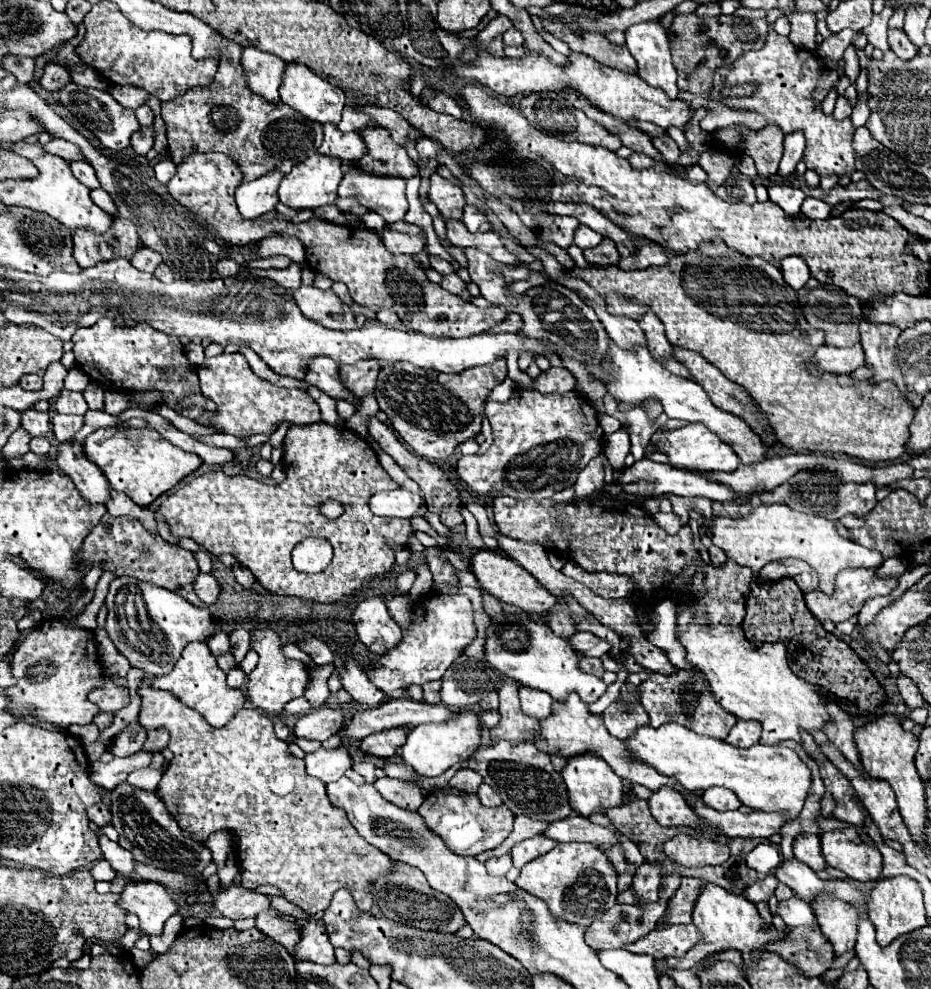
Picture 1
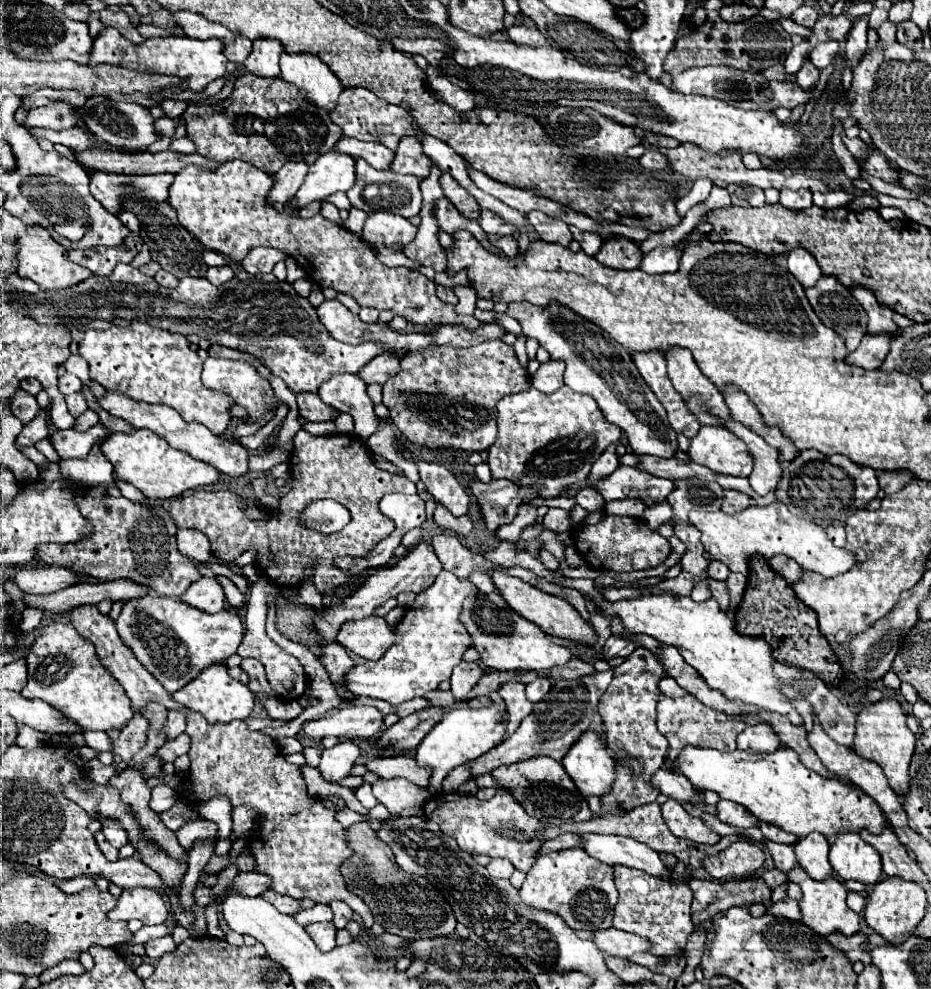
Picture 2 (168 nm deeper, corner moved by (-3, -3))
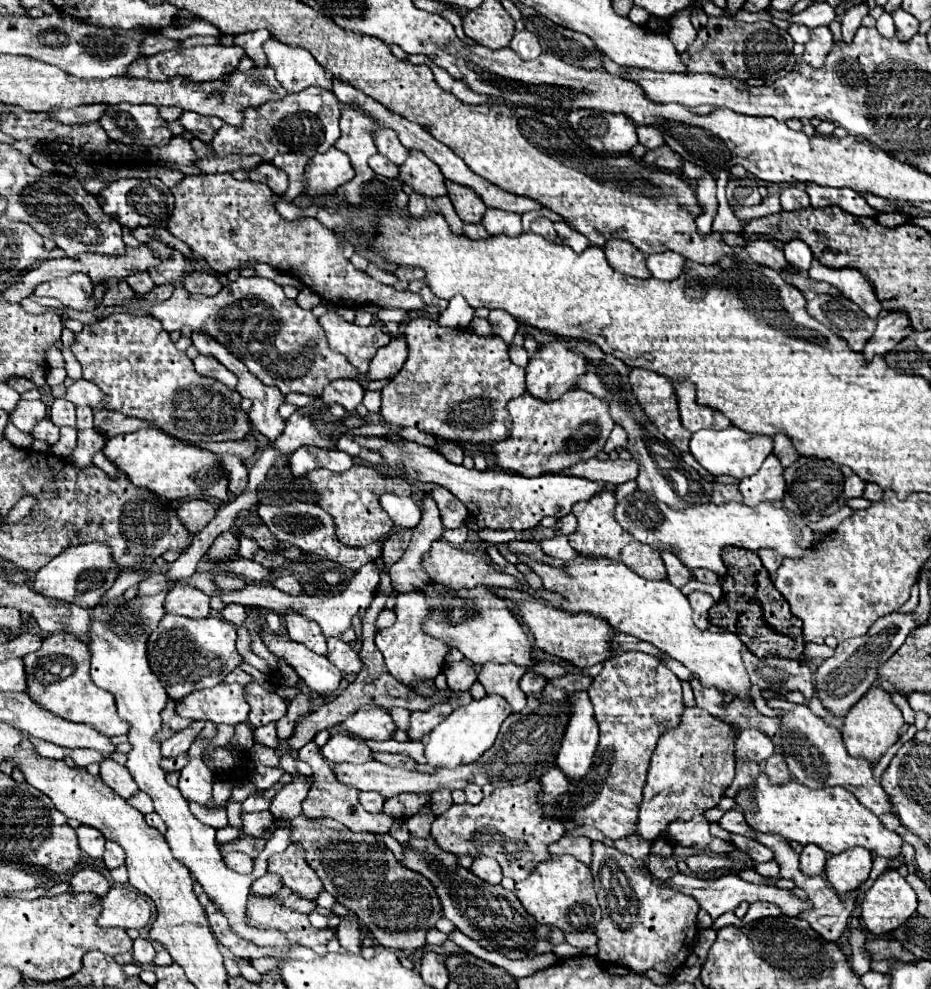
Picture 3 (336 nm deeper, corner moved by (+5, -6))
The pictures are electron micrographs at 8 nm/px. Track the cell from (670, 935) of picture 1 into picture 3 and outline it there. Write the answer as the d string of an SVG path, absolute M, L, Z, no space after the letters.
M575 931L575 933L565 935L565 939L567 939L567 943L575 945L581 951L589 951L597 945L597 935L591 931Z

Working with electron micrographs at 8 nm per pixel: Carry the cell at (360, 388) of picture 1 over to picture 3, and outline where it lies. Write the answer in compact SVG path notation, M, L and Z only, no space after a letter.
M395 337L391 339L389 345L381 347L375 357L369 363L369 371L365 373L365 379L373 381L373 379L389 379L395 377L403 363L407 359L407 345L403 337Z

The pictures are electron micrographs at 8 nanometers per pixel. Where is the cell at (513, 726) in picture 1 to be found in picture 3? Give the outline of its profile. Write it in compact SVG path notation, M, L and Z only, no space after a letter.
M487 663L479 671L479 683L485 687L487 693L501 695L511 705L513 713L519 713L525 707L525 693L519 689L519 679L523 677L523 673L525 667L517 667L513 663Z

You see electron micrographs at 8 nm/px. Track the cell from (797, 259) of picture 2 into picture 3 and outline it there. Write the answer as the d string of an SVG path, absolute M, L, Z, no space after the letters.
M789 241L783 245L783 253L787 263L797 271L797 273L807 273L813 257L811 249L803 241Z

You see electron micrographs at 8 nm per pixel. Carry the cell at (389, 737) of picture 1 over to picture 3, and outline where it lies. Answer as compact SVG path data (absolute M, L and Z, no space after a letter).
M439 703L427 711L413 711L411 713L411 725L407 729L407 735L411 741L421 741L427 733L431 733L449 713L453 707L449 703Z

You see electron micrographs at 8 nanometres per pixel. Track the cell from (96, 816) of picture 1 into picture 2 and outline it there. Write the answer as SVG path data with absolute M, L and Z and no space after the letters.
M101 820L101 824L103 824L101 830L103 830L103 834L105 834L105 838L109 840L111 846L121 848L121 846L127 844L127 834L125 834L125 830L117 824L117 820Z

